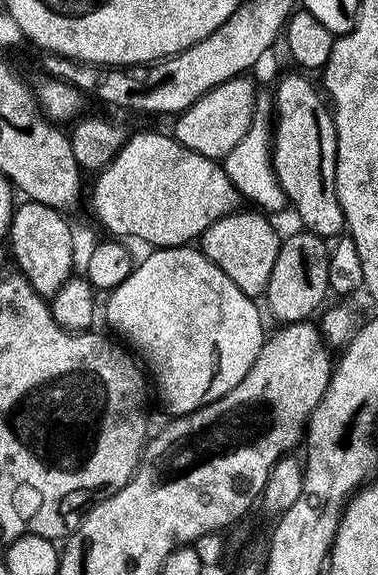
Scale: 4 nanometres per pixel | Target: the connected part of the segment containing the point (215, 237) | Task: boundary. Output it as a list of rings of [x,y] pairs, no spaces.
[[[240,209],[214,221],[213,225],[209,225],[201,237],[201,250],[207,258],[216,263],[221,269],[221,273],[225,273],[225,277],[229,277],[229,281],[233,281],[233,285],[237,285],[237,289],[241,289],[241,293],[259,297],[266,292],[269,285],[269,273],[273,273],[273,261],[277,261],[281,235],[275,232],[275,227],[267,220],[270,218],[266,214],[255,209],[247,210],[251,211]]]

